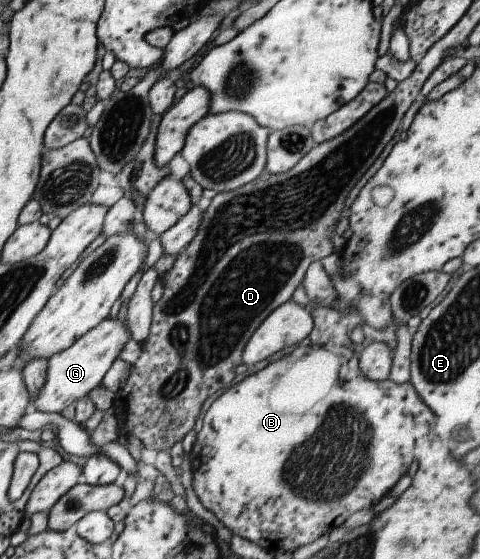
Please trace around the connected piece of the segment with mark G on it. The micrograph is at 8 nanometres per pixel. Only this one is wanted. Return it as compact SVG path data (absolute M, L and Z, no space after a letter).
M117 317L103 319L91 331L87 331L79 339L75 339L65 351L59 351L46 359L45 383L43 383L41 391L33 399L30 399L30 404L37 411L59 415L73 401L87 396L93 388L100 387L103 375L111 367L113 361L118 358L123 345L129 340L131 337L129 337L125 319L123 321Z

